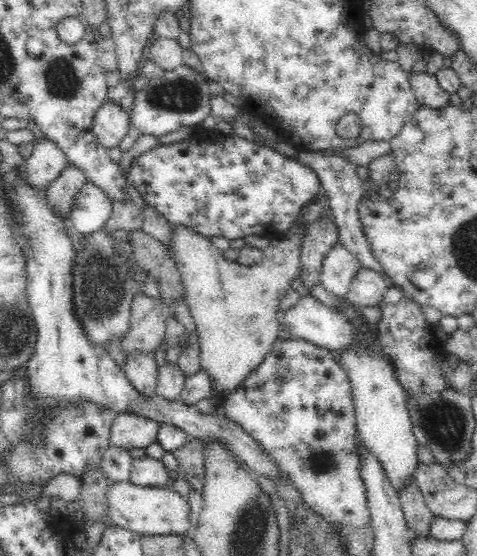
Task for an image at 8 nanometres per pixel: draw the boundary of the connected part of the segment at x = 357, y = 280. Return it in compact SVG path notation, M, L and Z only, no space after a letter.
M361 267L358 274L350 284L350 290L345 294L345 299L355 307L376 306L384 292L387 281L373 270Z

